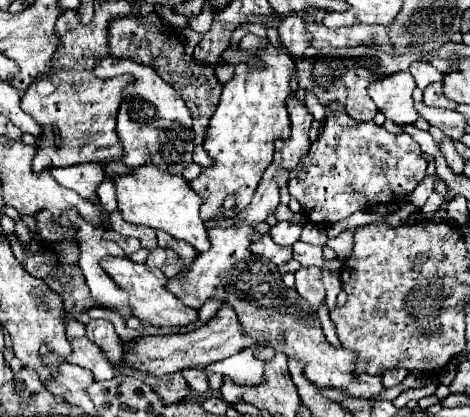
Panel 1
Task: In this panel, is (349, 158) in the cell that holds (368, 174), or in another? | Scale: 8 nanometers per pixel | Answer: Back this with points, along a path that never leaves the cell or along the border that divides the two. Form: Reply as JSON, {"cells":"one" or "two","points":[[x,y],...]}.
{"cells":"one","points":[[356,169]]}

